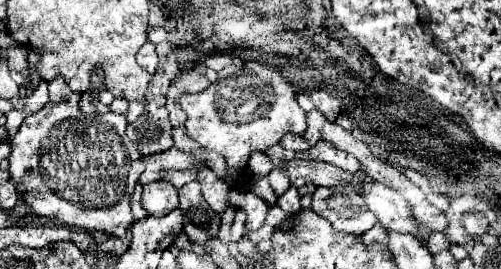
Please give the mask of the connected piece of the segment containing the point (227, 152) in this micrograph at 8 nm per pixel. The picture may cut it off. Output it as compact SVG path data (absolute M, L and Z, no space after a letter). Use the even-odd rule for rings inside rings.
M259 62L225 66L207 90L185 96L181 100L181 106L187 114L185 128L189 136L197 140L201 148L219 152L229 164L235 164L235 168L243 168L253 150L265 152L285 134L303 134L307 128L305 110L301 110L301 106L297 104L291 84L285 82L273 68L261 66ZM257 104L259 112L255 112Z

